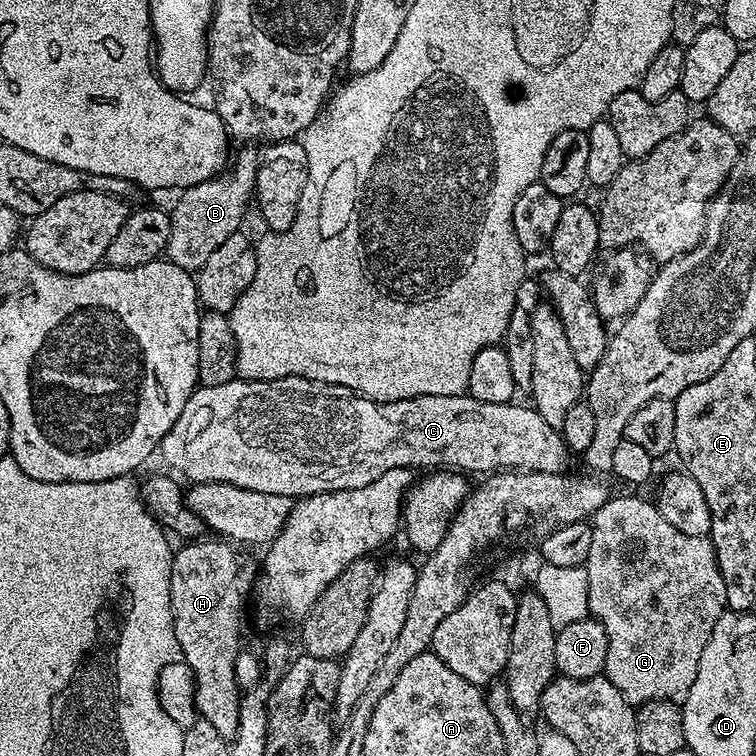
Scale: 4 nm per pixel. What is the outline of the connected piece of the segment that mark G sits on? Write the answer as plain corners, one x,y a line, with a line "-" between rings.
613,495
604,505
590,517
592,537
590,538
590,554
586,561
588,569
588,611
591,619
597,620
606,630
608,645
606,646
606,662
603,675
608,677
614,686
618,686
621,694
629,704
639,706
655,700
674,700
682,702
690,694
690,686
694,686
694,678
698,675
698,662
702,659
702,650
706,650
706,642
710,642
710,634
714,630
714,622
728,608
726,598
726,582
722,582
722,570
718,566
716,551
708,536
691,536
682,534
682,530
670,526
666,518
657,510
651,499
643,500
640,496

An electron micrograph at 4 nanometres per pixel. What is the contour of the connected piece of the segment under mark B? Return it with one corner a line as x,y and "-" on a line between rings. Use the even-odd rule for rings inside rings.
244,146
240,153
235,153
230,167
221,172
213,180
195,184
179,193
180,201
176,209
171,209
172,225
170,226
170,242
166,258
174,266
193,274
206,266
210,254
230,238
230,234
241,231
245,226
244,215
248,212
256,190
256,175
260,166
260,158
255,147

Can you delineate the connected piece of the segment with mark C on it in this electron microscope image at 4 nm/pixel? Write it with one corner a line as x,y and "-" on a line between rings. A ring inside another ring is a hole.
289,374
278,378
277,380
241,380
239,378
230,382
222,382
222,386
200,386
193,392
192,396
186,402
186,406
182,410
182,414
178,414
178,422
174,422
174,426
170,426
170,430
162,438
158,449
159,455
164,455
164,460
173,468
173,473
181,472
192,484
229,484
230,486
242,486
246,490
258,490
258,494
282,494
289,498
303,498
305,496
317,496
323,492
337,492
338,490
354,490
358,486
366,486
370,482
374,482
378,478
382,478
382,474
386,474
386,470
398,470
399,468
411,468
419,470
419,468
428,468
426,470
455,470
457,473
471,474
470,472
480,472
479,474
495,474
498,472
507,472
509,470
523,470
525,472
564,472
567,469
570,451
564,444
564,439
560,437
560,430
554,426
550,426
543,418
542,414
536,412
535,407
527,406
523,408
520,402
511,404
499,404
498,402
478,402
473,396
461,394
459,396
439,396
438,394
430,394
429,396
419,396
413,400
399,400
398,402
386,402
385,404
375,404
370,398
359,396
354,390
350,390
346,386
338,386
337,384
327,384
326,382
318,382
317,380
307,380
305,376

